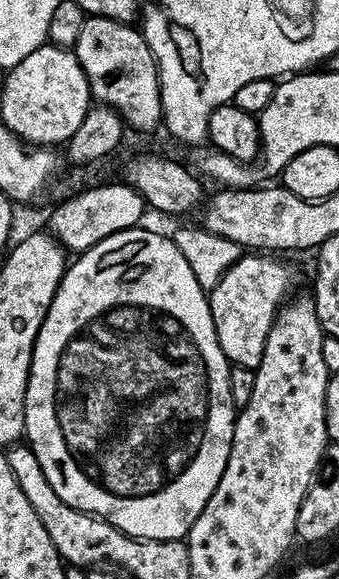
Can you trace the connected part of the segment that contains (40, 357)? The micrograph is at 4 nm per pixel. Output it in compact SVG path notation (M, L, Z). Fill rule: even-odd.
M137 226L102 238L102 242L79 253L73 259L76 261L65 267L54 302L50 302L50 310L34 342L28 385L24 391L24 436L28 447L34 450L34 458L38 458L38 466L42 466L42 474L46 474L46 482L54 486L54 494L58 494L62 502L110 521L118 531L137 540L184 540L198 514L202 514L202 506L210 502L210 494L214 494L214 486L218 486L218 478L222 478L222 470L226 470L238 412L230 398L230 365L226 354L222 354L222 346L218 346L206 290L198 278L194 278L190 262L182 258L181 245L144 227ZM111 304L152 304L152 308L168 308L172 316L180 316L180 320L188 324L188 332L196 336L196 344L200 344L200 352L204 352L204 360L208 360L208 372L212 372L208 440L204 440L196 464L188 468L188 476L176 480L168 492L160 492L160 496L152 496L152 500L112 500L112 496L104 496L100 488L92 488L92 484L76 472L76 464L72 464L72 456L68 456L68 448L64 448L66 438L62 438L62 426L56 424L56 412L52 412L52 384L56 384L56 371L60 368L60 348L64 348L68 336L72 336L76 328L84 325L84 320L95 318Z

